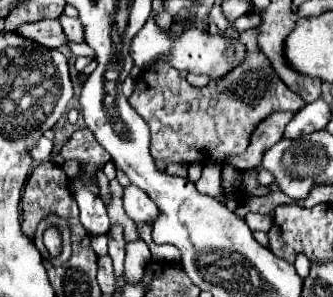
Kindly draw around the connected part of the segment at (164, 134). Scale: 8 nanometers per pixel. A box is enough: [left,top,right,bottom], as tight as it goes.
[129,28,305,165]

